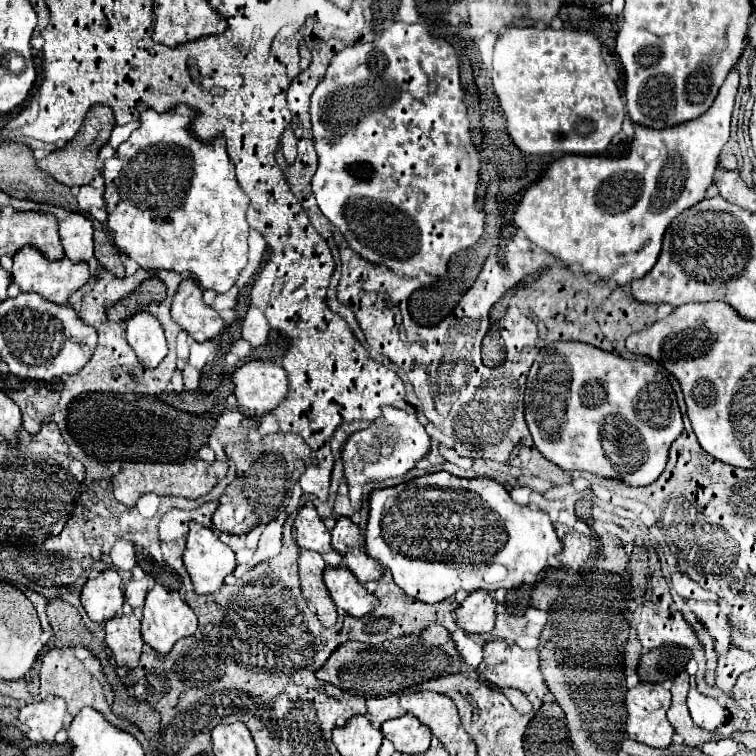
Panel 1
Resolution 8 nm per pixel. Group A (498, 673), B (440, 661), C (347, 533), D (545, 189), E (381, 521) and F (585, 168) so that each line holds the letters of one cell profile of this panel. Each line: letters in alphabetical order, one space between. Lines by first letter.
A
B
C
D F
E

